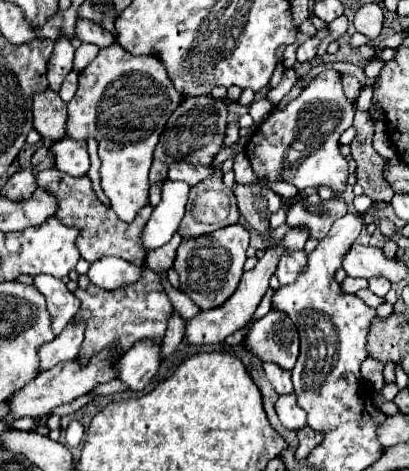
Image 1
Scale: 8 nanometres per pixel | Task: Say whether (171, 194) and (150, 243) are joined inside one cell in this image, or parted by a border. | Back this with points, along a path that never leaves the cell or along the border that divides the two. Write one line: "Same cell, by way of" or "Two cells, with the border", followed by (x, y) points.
Same cell, by way of (165, 219)

